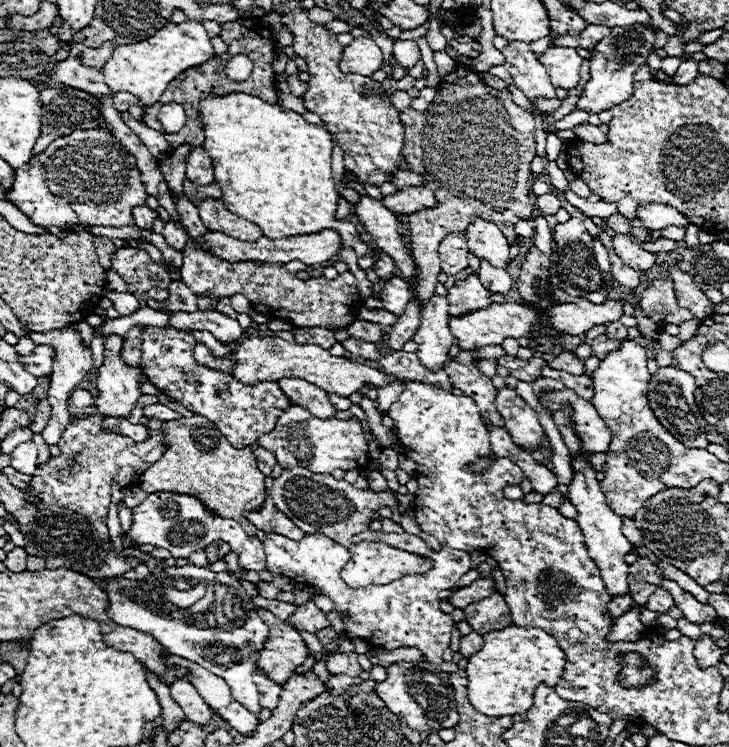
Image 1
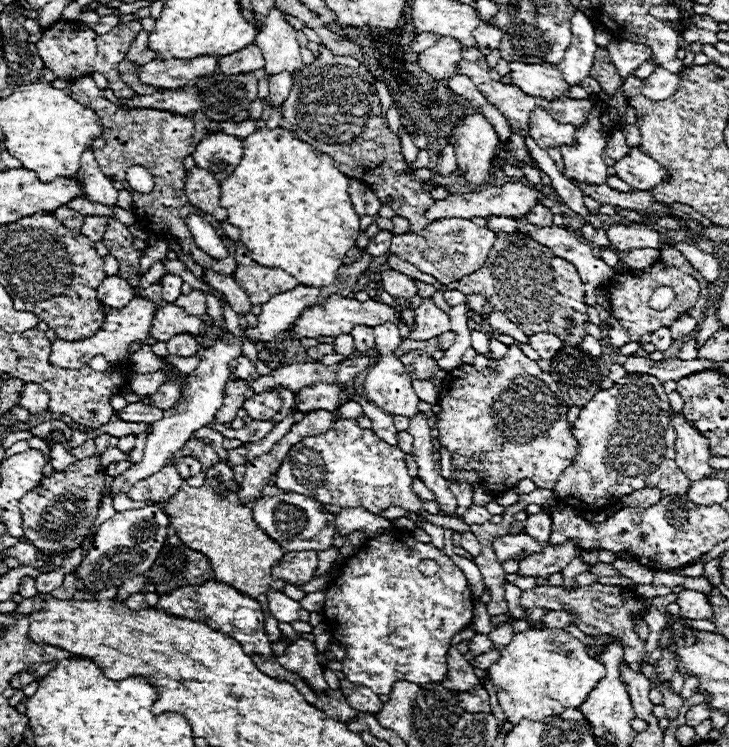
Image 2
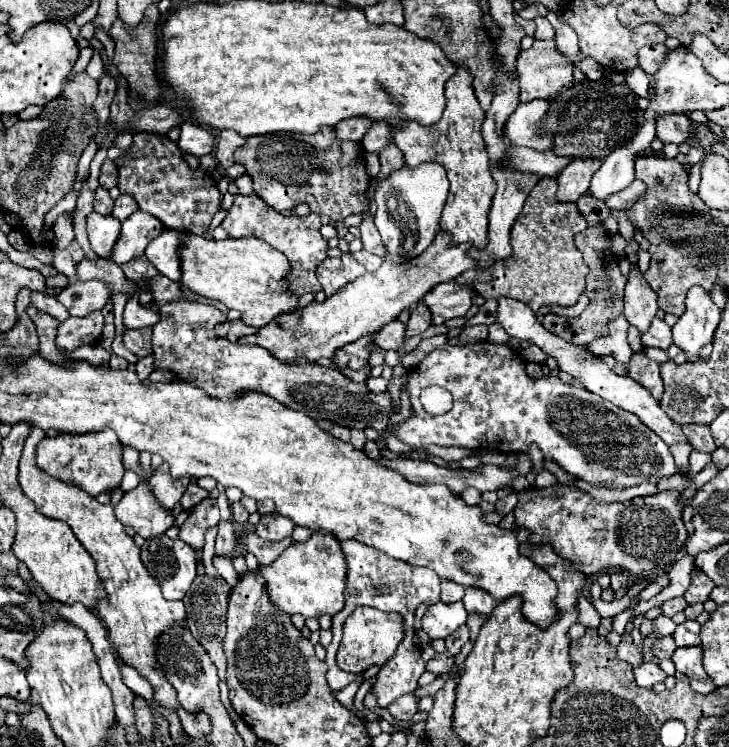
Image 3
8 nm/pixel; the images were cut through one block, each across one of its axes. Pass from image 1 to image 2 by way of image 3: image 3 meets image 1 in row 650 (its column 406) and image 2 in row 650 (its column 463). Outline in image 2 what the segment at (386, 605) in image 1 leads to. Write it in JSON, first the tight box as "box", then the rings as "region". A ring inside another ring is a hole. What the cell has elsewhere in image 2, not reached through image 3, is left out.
{"box":[324,530,474,696],"region":[[[392,530],[390,534],[378,534],[370,538],[358,554],[340,566],[338,578],[326,590],[324,618],[330,624],[334,638],[346,650],[346,658],[342,662],[342,672],[346,678],[372,688],[372,692],[380,696],[388,694],[392,684],[398,680],[428,684],[442,682],[446,678],[446,652],[450,648],[452,636],[470,626],[472,602],[474,596],[468,588],[464,572],[444,552],[432,544],[414,540],[408,532]],[[424,558],[438,560],[440,572],[434,576],[424,576],[418,570],[418,564]]]}

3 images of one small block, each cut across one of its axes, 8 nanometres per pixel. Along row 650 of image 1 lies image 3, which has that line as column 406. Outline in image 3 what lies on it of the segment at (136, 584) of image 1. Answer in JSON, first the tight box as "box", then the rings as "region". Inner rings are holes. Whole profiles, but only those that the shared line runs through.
{"box":[374,162,448,260],"region":[[[430,162],[430,164],[420,164],[418,168],[400,168],[396,170],[388,180],[384,180],[378,188],[376,188],[376,194],[374,194],[374,200],[376,200],[376,214],[374,214],[374,224],[382,236],[382,242],[386,244],[388,248],[388,254],[390,254],[390,260],[406,260],[406,258],[414,258],[414,256],[420,256],[434,240],[434,236],[438,234],[440,226],[440,214],[442,214],[442,208],[446,204],[446,196],[448,196],[448,178],[446,178],[446,172],[440,164],[436,162]]]}

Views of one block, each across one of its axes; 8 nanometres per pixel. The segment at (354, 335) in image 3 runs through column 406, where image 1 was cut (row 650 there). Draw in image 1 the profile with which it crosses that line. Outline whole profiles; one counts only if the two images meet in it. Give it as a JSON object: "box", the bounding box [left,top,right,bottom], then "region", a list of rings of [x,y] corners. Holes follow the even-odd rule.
{"box":[256,622,310,684],"region":[[[274,622],[268,626],[268,644],[260,650],[256,666],[276,684],[286,684],[294,668],[308,658],[310,650],[306,648],[300,634],[286,626],[284,622]]]}

